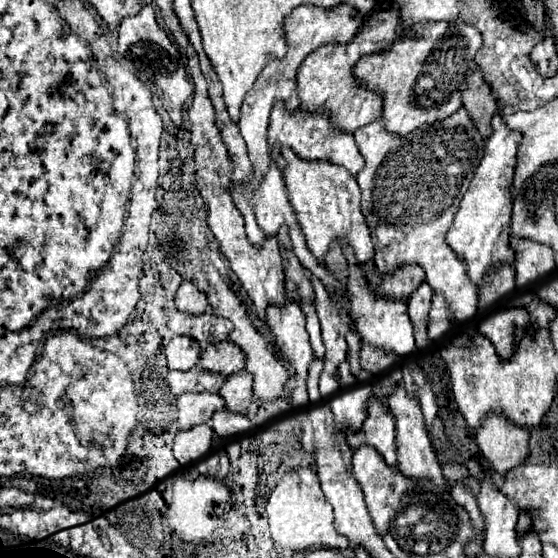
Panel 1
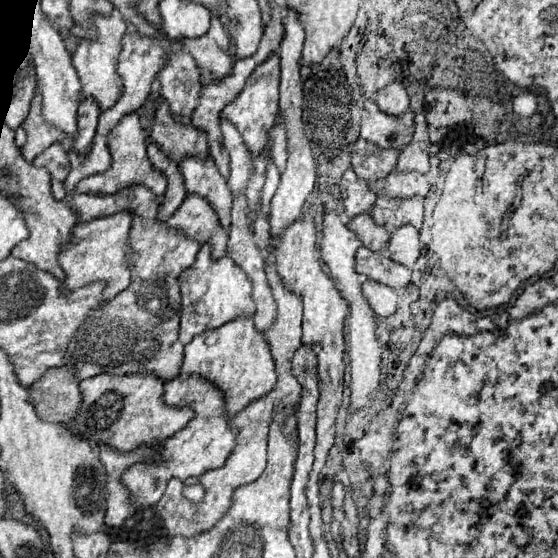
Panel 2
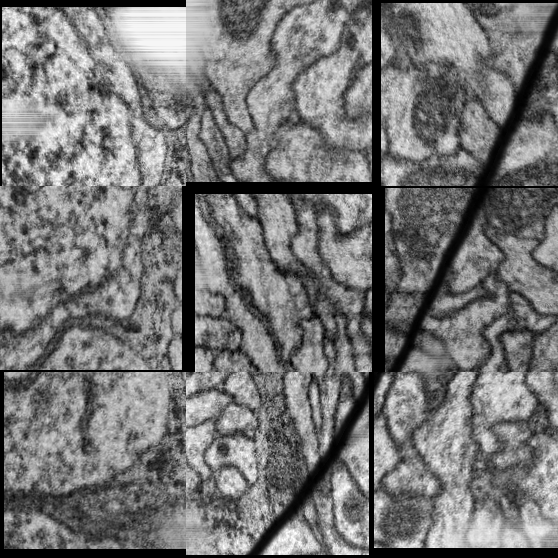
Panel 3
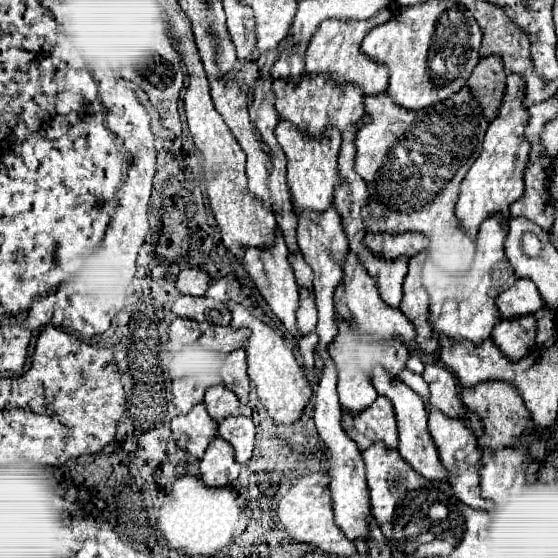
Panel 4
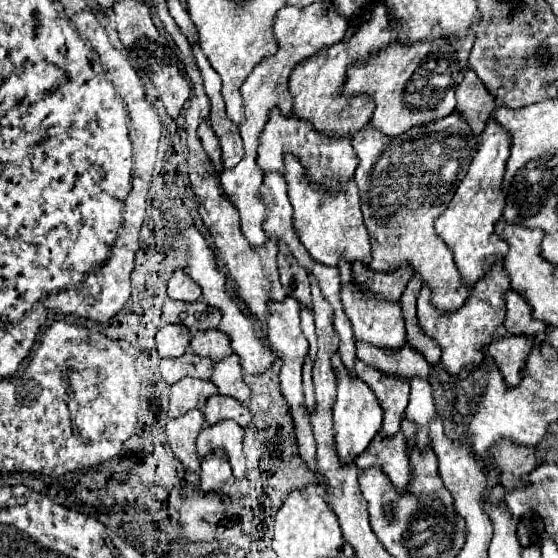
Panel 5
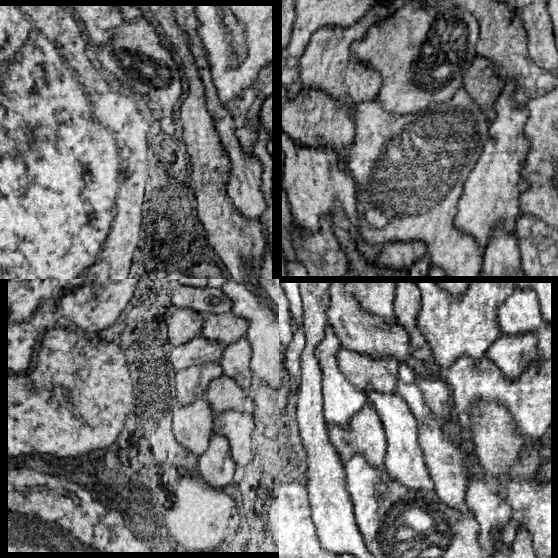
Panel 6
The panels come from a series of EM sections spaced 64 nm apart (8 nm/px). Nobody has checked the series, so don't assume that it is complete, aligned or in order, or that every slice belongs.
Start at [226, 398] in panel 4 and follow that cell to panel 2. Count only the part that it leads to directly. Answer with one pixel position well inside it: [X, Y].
[369, 162]

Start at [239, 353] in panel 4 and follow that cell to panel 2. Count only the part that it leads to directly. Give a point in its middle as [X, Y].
[356, 197]

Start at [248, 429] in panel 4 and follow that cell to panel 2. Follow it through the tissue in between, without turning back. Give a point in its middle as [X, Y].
[392, 132]

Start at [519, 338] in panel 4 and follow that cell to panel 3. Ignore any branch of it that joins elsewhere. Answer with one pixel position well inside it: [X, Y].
[517, 343]

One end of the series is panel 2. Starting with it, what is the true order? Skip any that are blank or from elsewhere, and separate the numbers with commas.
2, 3, 5, 1, 6, 4

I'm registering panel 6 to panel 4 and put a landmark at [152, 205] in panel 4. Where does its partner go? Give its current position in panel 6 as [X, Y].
[144, 212]

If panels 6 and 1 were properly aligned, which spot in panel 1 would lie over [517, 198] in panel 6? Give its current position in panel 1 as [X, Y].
[512, 216]

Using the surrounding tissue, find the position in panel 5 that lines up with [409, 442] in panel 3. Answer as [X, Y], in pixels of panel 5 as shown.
[431, 463]

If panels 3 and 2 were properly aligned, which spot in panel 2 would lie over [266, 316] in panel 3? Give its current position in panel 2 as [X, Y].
[321, 268]

